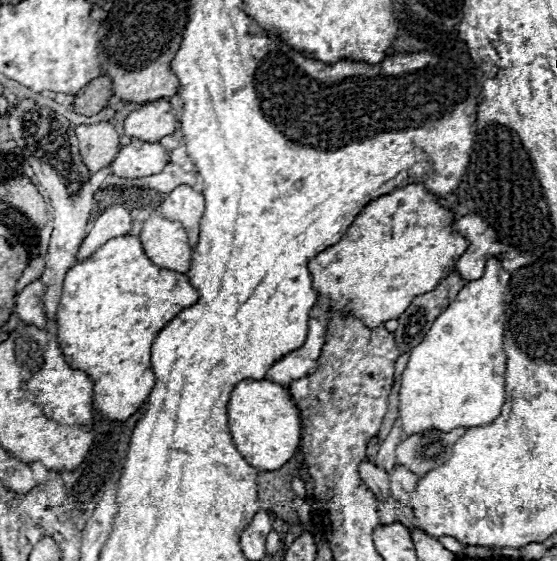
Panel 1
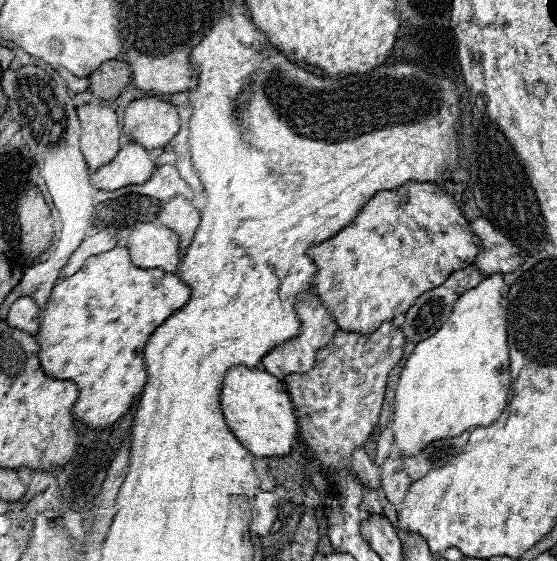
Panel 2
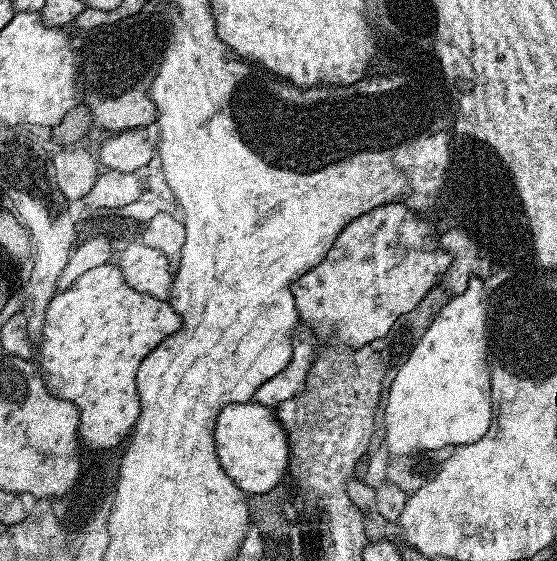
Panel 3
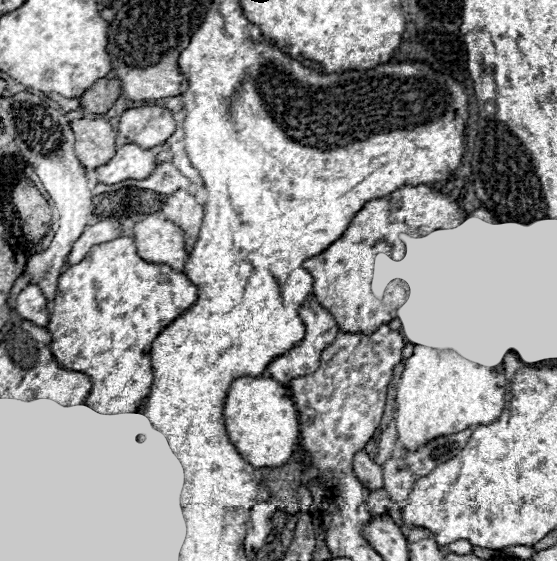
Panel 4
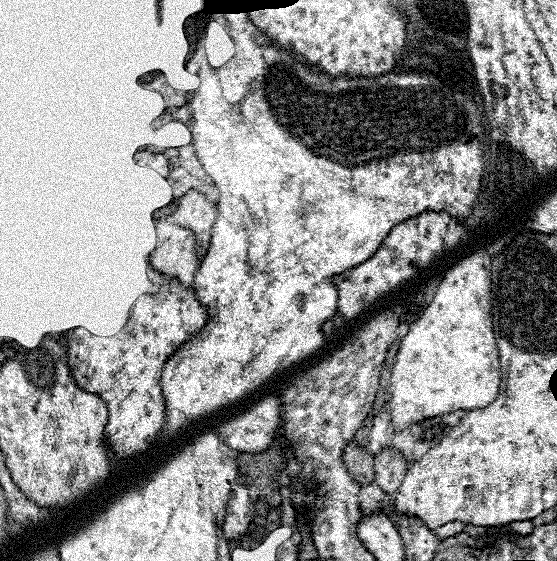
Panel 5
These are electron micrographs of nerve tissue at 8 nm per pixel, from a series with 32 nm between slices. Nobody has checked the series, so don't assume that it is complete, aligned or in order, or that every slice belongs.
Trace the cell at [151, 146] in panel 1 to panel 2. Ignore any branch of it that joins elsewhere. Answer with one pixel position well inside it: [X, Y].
[133, 165]

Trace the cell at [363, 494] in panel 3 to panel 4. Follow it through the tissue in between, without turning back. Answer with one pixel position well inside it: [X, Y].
[369, 473]

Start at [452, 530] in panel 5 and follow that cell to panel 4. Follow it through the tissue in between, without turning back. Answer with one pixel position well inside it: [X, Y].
[461, 548]

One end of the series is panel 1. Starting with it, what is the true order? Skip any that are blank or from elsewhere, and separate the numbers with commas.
1, 3, 5, 4, 2

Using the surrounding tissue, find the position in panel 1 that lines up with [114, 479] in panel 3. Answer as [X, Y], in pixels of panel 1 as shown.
[125, 450]

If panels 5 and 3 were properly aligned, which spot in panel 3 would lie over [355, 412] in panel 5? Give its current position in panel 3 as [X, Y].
[353, 449]

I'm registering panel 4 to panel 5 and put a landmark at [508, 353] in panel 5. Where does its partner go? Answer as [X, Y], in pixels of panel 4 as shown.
[513, 367]

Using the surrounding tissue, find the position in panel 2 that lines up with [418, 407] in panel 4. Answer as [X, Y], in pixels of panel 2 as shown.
[416, 408]

